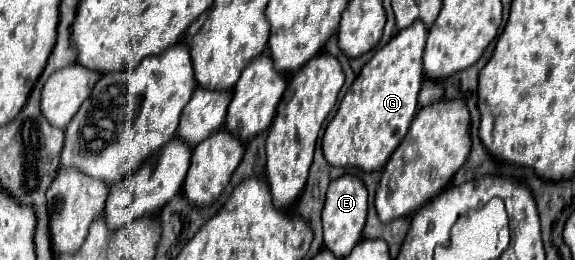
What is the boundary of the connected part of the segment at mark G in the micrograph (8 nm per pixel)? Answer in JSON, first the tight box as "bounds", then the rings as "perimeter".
{"bounds":[322,20,426,172],"perimeter":[[[418,20],[400,30],[372,60],[368,60],[346,92],[334,118],[328,122],[322,150],[332,166],[356,166],[372,172],[382,170],[394,148],[406,136],[410,122],[416,114],[416,100],[424,80],[422,54],[426,42],[426,26]]]}

